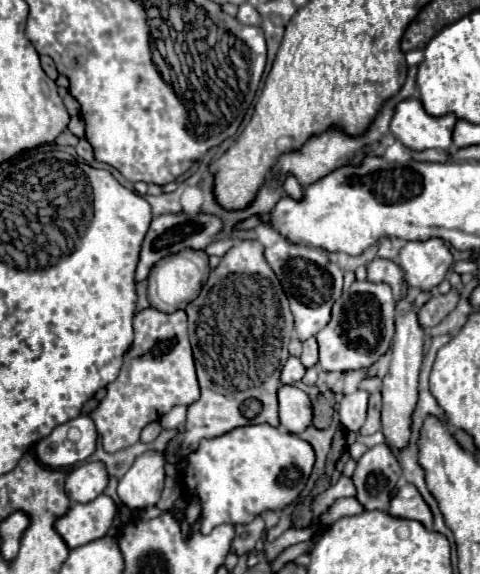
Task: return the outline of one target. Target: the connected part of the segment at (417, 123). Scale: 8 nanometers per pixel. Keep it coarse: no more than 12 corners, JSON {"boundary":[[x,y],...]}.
{"boundary":[[419,99],[397,103],[391,133],[405,147],[449,149],[457,117]]}

